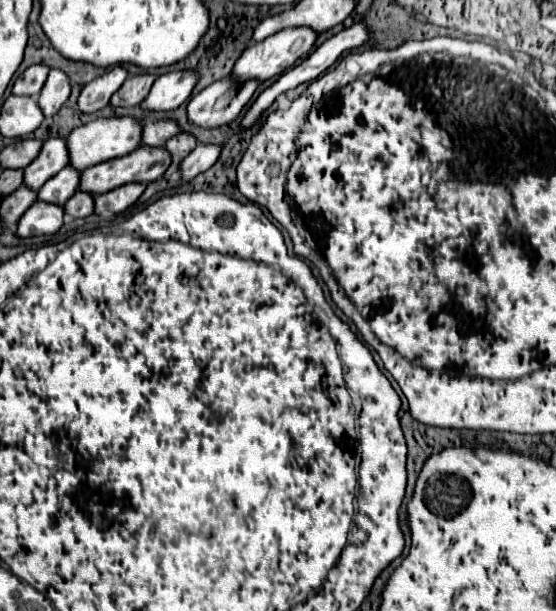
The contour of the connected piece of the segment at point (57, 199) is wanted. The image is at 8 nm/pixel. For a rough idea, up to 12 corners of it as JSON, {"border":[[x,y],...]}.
{"border":[[66,166],[38,190],[38,200],[62,206],[78,190],[80,172]]}

